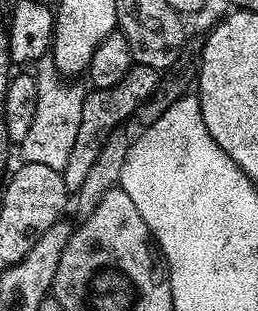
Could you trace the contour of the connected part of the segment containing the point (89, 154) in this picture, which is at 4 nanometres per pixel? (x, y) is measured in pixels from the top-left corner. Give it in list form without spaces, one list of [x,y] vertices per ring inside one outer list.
[[[133,64],[128,71],[128,75],[124,75],[124,79],[120,79],[120,83],[116,83],[116,87],[94,89],[87,92],[83,103],[80,131],[77,132],[76,143],[73,144],[68,163],[61,171],[67,190],[77,191],[81,187],[84,179],[87,178],[88,171],[91,170],[92,163],[95,163],[96,157],[100,155],[101,148],[104,147],[108,135],[113,129],[119,128],[129,119],[145,101],[151,100],[159,84],[159,70]]]

